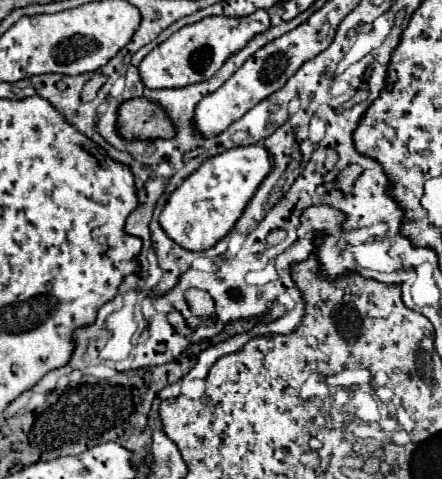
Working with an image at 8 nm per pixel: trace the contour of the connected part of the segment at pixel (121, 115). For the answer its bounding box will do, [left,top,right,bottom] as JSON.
[117,99,173,141]

